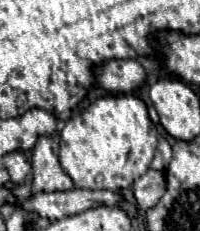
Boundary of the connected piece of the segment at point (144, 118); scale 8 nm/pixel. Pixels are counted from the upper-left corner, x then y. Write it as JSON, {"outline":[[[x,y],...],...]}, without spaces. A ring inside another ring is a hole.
{"outline":[[[107,96],[93,102],[79,116],[69,118],[65,128],[61,130],[59,162],[61,168],[71,176],[75,188],[123,190],[129,188],[137,178],[141,178],[149,170],[155,148],[157,148],[157,130],[155,124],[149,120],[145,104],[135,96]]]}

